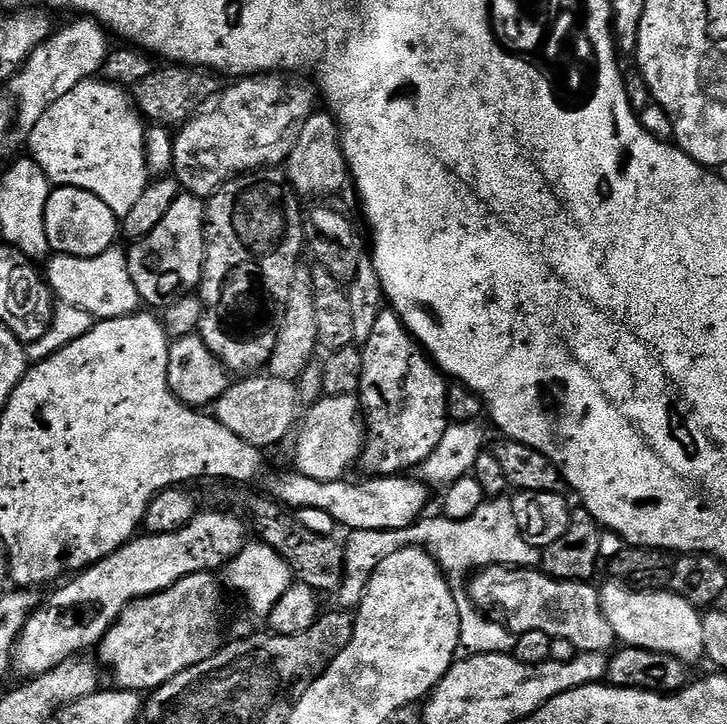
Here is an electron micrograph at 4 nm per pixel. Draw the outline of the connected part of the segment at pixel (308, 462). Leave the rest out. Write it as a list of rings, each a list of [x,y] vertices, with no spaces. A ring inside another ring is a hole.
[[[349,395],[324,396],[317,400],[303,413],[302,423],[295,436],[295,471],[306,474],[306,478],[341,479],[347,473],[344,471],[351,464],[355,465],[359,461],[360,453],[364,451],[366,425],[362,419],[359,399],[355,395]]]

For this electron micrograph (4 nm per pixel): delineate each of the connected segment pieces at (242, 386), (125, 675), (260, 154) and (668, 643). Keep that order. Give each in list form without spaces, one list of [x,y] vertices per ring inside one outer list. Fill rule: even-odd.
[[[252,374],[229,383],[228,389],[220,395],[214,405],[216,420],[226,426],[238,438],[250,442],[261,450],[269,450],[280,444],[297,427],[302,412],[302,401],[297,385],[291,380],[274,378],[267,374]]]
[[[195,572],[153,596],[133,600],[98,643],[99,663],[112,671],[115,687],[141,694],[161,688],[174,674],[206,662],[225,643],[224,596],[211,572]]]
[[[265,74],[262,76],[249,76],[247,78],[237,79],[229,88],[221,87],[217,91],[215,96],[208,99],[202,107],[200,107],[199,112],[196,113],[192,119],[188,120],[182,127],[175,133],[172,146],[173,146],[173,162],[172,162],[172,172],[174,173],[174,179],[177,184],[180,185],[181,189],[185,193],[191,194],[193,196],[198,196],[201,198],[207,198],[212,195],[212,193],[217,192],[227,180],[232,179],[234,176],[242,176],[250,172],[258,172],[261,170],[272,170],[277,166],[283,165],[288,159],[288,155],[294,150],[294,146],[298,142],[298,138],[302,134],[302,126],[306,126],[306,122],[314,114],[314,109],[318,104],[318,92],[311,83],[307,84],[307,79],[301,78],[296,74]]]
[[[608,582],[605,588],[601,587],[599,589],[599,594],[600,605],[603,606],[606,618],[616,635],[616,640],[621,645],[629,648],[645,648],[646,650],[654,650],[662,654],[670,654],[689,666],[695,665],[695,660],[698,660],[698,662],[704,660],[702,615],[693,604],[686,602],[686,598],[682,598],[678,593],[671,590],[642,592],[619,582]]]

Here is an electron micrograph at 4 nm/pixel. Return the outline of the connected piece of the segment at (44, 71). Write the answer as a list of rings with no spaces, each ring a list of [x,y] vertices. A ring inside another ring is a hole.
[[[82,16],[73,20],[76,21],[53,31],[46,43],[39,44],[8,82],[9,95],[16,100],[20,98],[13,129],[8,136],[9,142],[25,145],[42,114],[78,82],[91,79],[99,73],[101,65],[104,64],[110,51],[107,31],[91,17]]]

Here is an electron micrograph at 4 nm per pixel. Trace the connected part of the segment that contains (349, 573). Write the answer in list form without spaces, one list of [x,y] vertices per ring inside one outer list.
[[[485,499],[484,504],[478,506],[478,510],[474,510],[474,514],[470,514],[470,518],[452,520],[443,514],[437,514],[437,516],[428,514],[405,528],[399,528],[398,530],[358,530],[357,532],[352,532],[349,537],[349,540],[345,539],[343,541],[344,577],[338,589],[338,597],[340,596],[339,607],[341,609],[355,610],[360,607],[360,603],[364,597],[364,590],[367,588],[370,578],[374,574],[374,570],[378,570],[378,566],[382,566],[382,562],[386,562],[386,558],[390,558],[390,554],[398,554],[398,550],[402,550],[403,548],[423,548],[425,552],[430,553],[440,563],[441,568],[446,573],[448,584],[452,587],[454,602],[458,606],[458,618],[460,619],[461,649],[470,656],[498,654],[499,652],[508,654],[515,649],[516,636],[509,632],[503,624],[481,612],[472,603],[472,599],[468,597],[466,591],[466,585],[470,577],[477,570],[497,566],[501,568],[536,568],[539,565],[542,555],[541,549],[530,546],[530,542],[526,542],[526,538],[522,538],[522,530],[518,530],[518,522],[514,519],[511,499]]]

